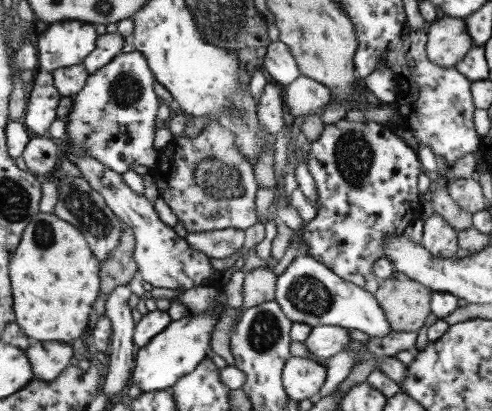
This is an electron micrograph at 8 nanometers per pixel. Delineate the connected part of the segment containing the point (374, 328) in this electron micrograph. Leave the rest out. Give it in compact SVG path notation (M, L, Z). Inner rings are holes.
M300 253L277 278L276 300L294 322L314 327L325 325L356 328L369 336L384 337L393 332L385 309L371 291L344 279L313 255Z

